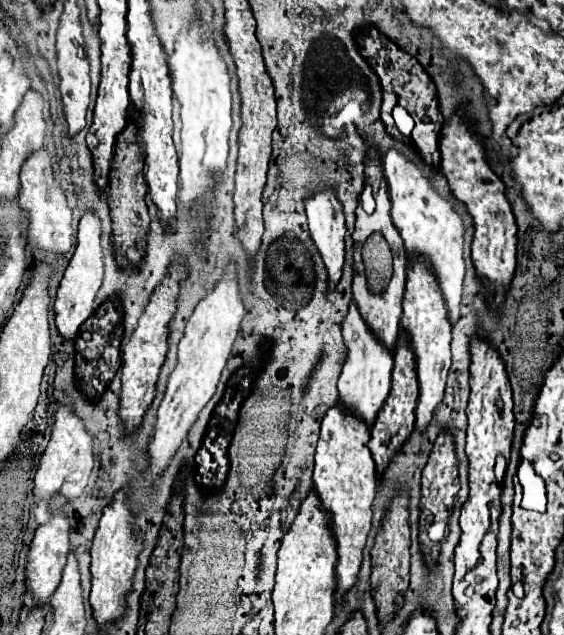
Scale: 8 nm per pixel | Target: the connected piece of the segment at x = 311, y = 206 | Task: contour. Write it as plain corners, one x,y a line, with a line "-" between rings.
323,190
305,200
305,210
309,218
311,240
317,246
327,270
327,286
333,290
341,280
345,256
345,216
341,202
337,202
333,190

